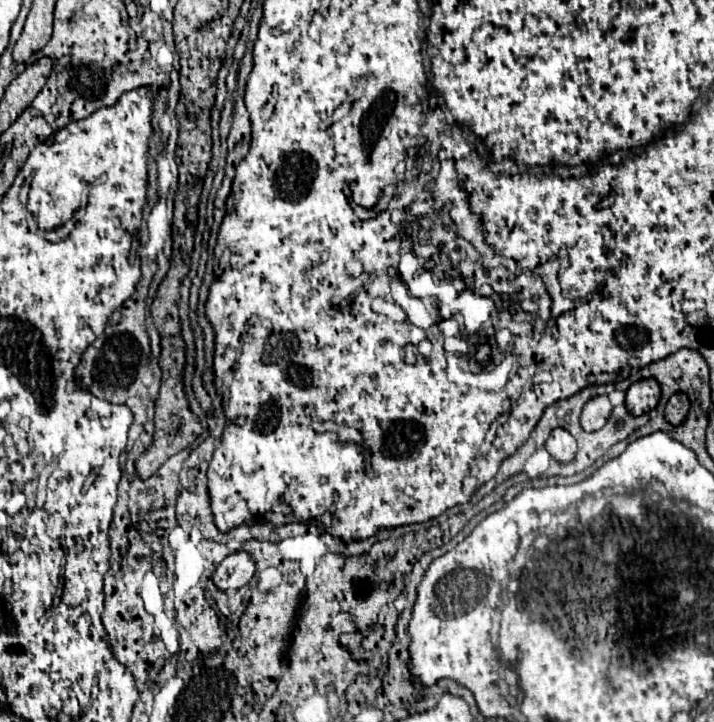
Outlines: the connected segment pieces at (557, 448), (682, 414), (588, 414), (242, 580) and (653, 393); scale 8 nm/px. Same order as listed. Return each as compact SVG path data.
M554 428L550 432L550 438L546 440L546 450L550 456L554 456L558 462L572 462L576 454L576 440L574 436L564 428Z
M678 392L678 394L674 394L674 396L668 400L664 414L666 414L666 420L668 420L670 424L678 426L678 424L682 424L682 420L686 418L688 410L690 410L690 400L688 400L688 396L686 396L684 392Z
M606 394L594 396L584 404L582 414L580 414L580 424L584 430L594 432L606 424L610 412L612 412L612 404L610 404L608 396Z
M238 550L228 554L214 572L214 584L222 590L234 590L250 582L254 576L254 558L246 550Z
M654 378L638 380L626 392L626 408L634 416L654 410L658 400L660 400L660 384Z

